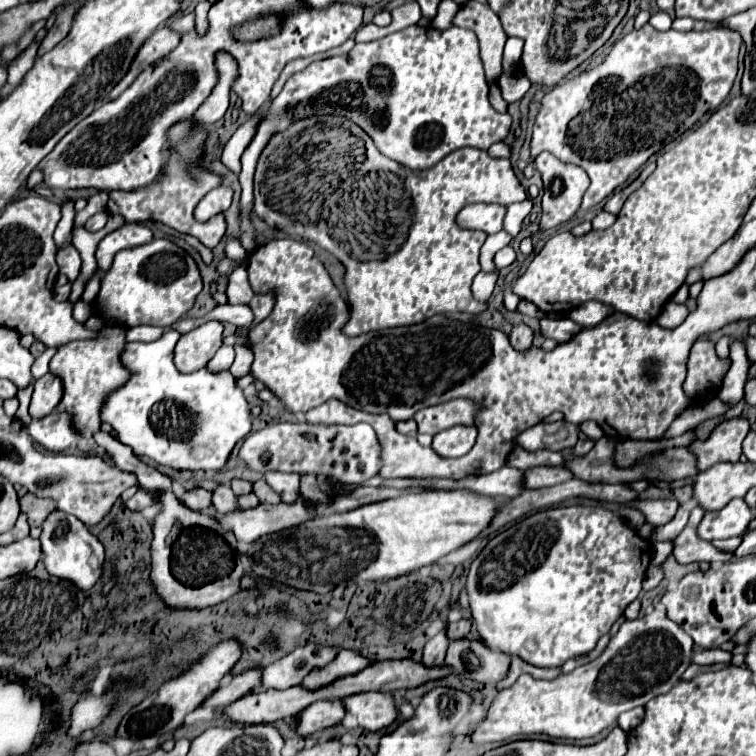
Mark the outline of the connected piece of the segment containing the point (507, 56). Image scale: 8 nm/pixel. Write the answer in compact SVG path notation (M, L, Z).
M507 38L505 54L503 54L503 68L505 68L505 72L511 72L511 70L517 68L519 58L521 58L521 50L523 50L523 40Z

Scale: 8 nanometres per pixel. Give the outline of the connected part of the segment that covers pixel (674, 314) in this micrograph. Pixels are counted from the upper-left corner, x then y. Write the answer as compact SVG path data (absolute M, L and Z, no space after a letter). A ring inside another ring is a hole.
M667 302L665 308L661 310L657 322L661 322L661 326L665 326L665 328L675 328L675 326L679 326L687 318L687 314L689 314L689 310L687 310L685 304Z

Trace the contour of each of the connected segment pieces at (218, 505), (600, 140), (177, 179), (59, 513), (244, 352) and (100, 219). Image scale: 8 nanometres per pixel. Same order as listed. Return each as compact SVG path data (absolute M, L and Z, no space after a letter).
M219 484L215 490L213 490L213 508L217 512L231 512L231 510L237 510L237 502L235 502L235 494L233 490L227 486L227 484Z
M645 24L641 30L629 32L613 46L599 66L577 78L565 80L561 86L555 86L545 94L535 118L531 156L535 158L541 150L547 150L563 162L581 166L591 178L591 186L581 204L583 210L589 210L605 200L617 186L625 184L631 174L663 148L665 142L679 138L693 128L701 116L715 112L725 102L737 76L739 48L741 34L723 26L703 32L659 32L651 24Z
M191 120L179 122L177 126L173 126L173 130L169 130L169 164L167 164L167 174L161 182L153 182L141 190L131 190L131 192L123 192L123 190L113 190L109 192L109 202L107 208L111 214L121 214L127 222L145 222L145 220L159 220L183 234L191 234L195 236L201 244L205 244L207 248L215 248L219 244L219 240L223 238L227 224L225 224L225 216L217 214L211 220L207 220L205 224L195 224L193 218L193 208L199 204L199 200L213 190L217 184L221 184L221 178L199 168L199 158L201 158L201 144L207 136L207 130L201 126L195 126Z
M53 510L43 522L41 546L43 546L43 562L49 574L71 580L81 588L91 588L99 580L101 564L105 558L103 546L79 518L73 518L63 510Z
M235 344L235 359L231 365L230 372L236 378L241 378L245 374L249 374L249 366L252 365L254 355L249 346L245 344Z
M100 212L92 216L85 224L85 228L91 232L97 232L105 226L109 218L107 212Z

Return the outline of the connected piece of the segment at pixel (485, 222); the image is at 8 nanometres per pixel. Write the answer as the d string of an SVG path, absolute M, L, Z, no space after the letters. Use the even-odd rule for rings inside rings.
M465 206L457 214L457 224L461 228L485 230L487 234L495 234L503 228L505 206Z

